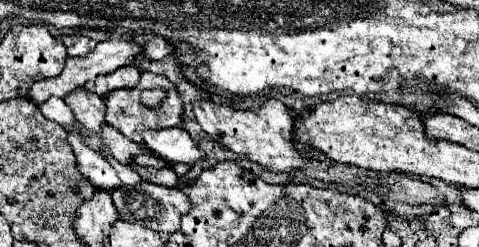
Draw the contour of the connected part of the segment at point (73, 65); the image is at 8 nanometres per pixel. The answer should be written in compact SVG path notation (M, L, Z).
M107 39L107 41L101 41L97 43L97 47L93 49L93 53L89 53L87 57L81 57L81 59L73 59L69 57L67 63L65 63L65 69L59 77L53 77L53 79L41 79L41 81L35 81L27 93L27 99L33 101L33 105L41 105L45 103L49 97L61 97L65 99L65 95L73 93L75 89L79 87L85 87L85 83L89 81L95 81L97 75L105 75L105 73L111 73L123 65L131 65L135 61L135 57L139 57L139 45L135 43L127 43L127 41L117 41L117 39Z

